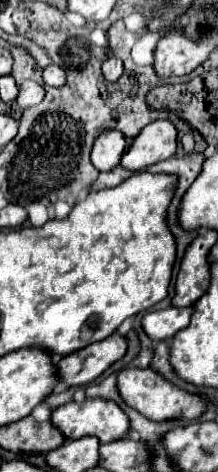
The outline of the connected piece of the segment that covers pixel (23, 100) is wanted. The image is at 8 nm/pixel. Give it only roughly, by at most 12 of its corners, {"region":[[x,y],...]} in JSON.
{"region":[[32,80],[18,86],[16,104],[30,108],[42,102],[44,86]]}

